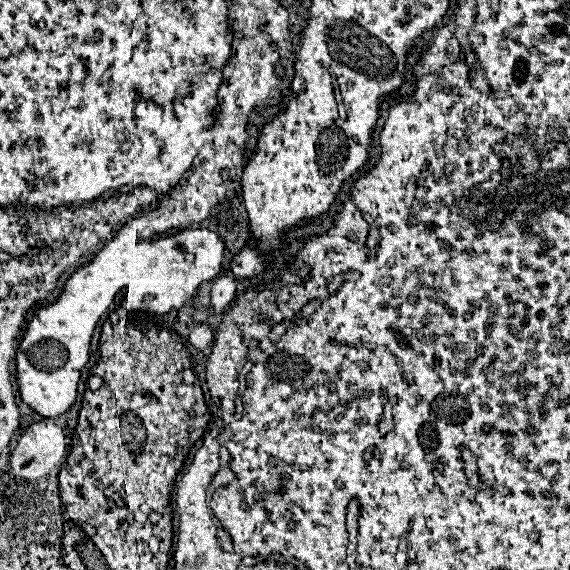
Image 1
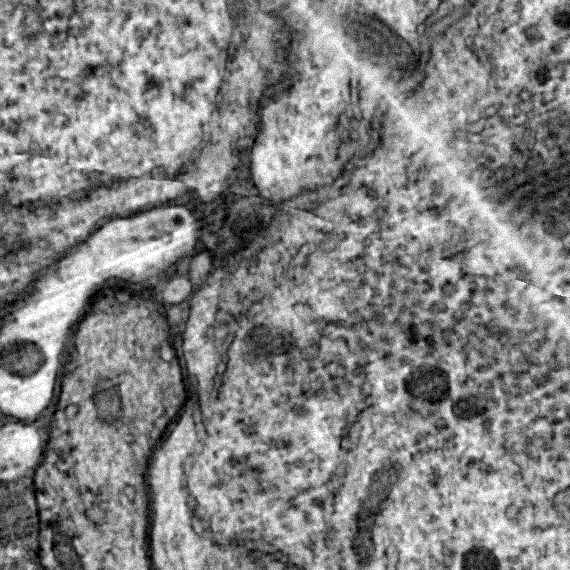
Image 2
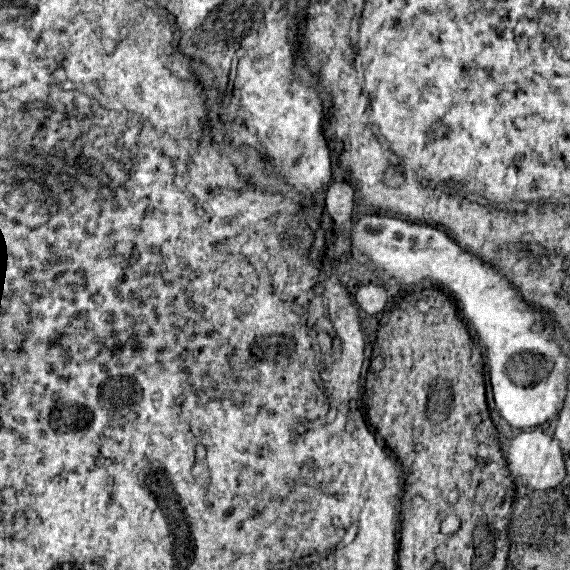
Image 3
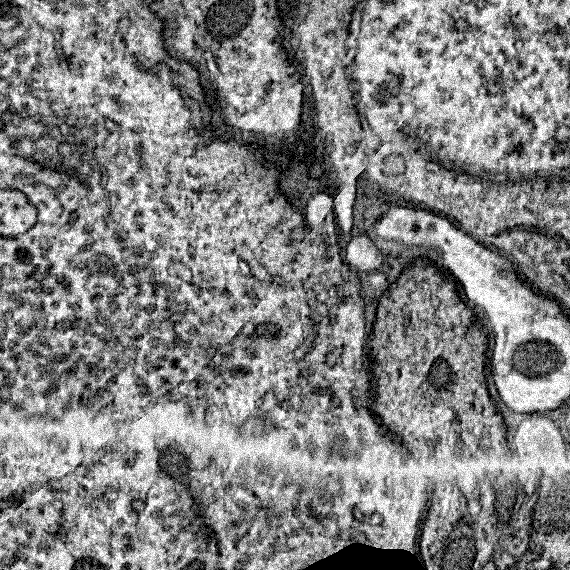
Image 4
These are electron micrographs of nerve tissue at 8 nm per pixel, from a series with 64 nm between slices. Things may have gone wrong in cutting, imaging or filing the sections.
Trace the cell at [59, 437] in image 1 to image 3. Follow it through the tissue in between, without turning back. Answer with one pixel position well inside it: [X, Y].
[537, 458]

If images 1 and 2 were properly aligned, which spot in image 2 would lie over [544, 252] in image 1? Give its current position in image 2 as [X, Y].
[567, 249]

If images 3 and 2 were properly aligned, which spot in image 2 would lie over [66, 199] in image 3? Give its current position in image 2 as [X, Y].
[526, 209]

